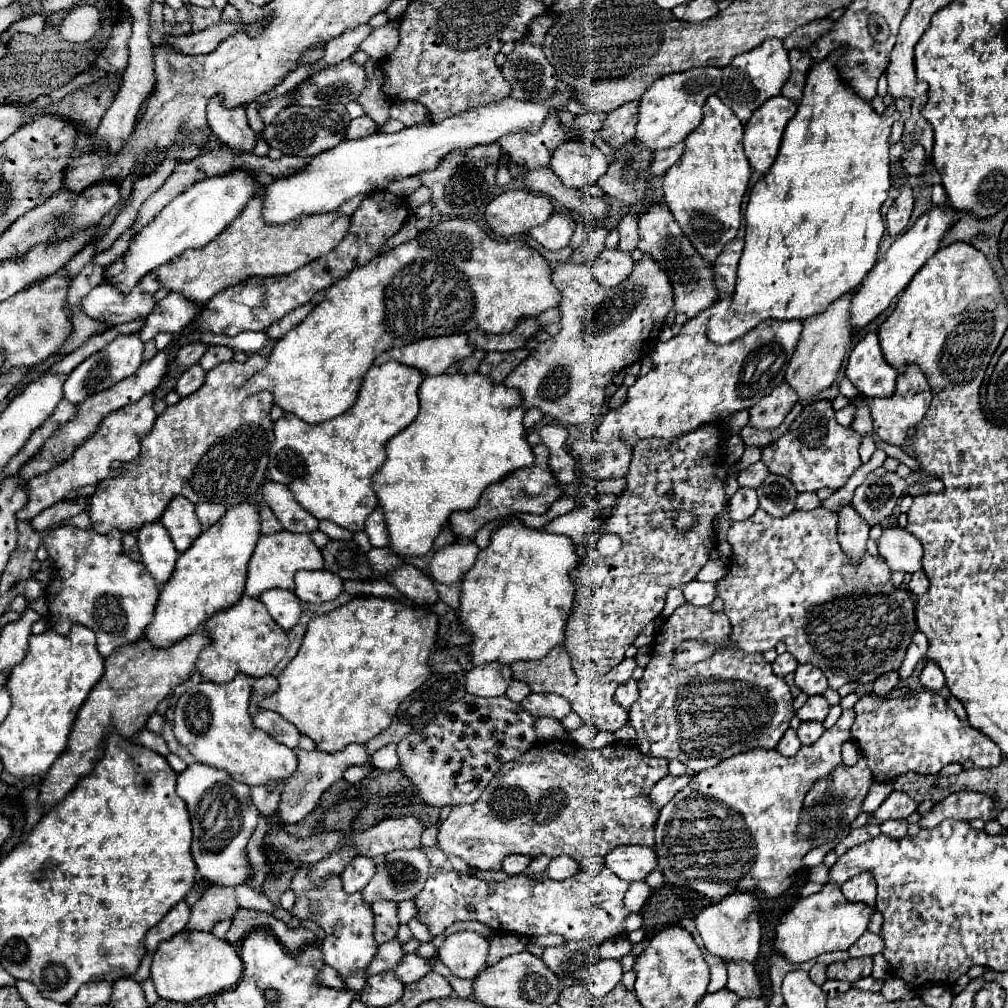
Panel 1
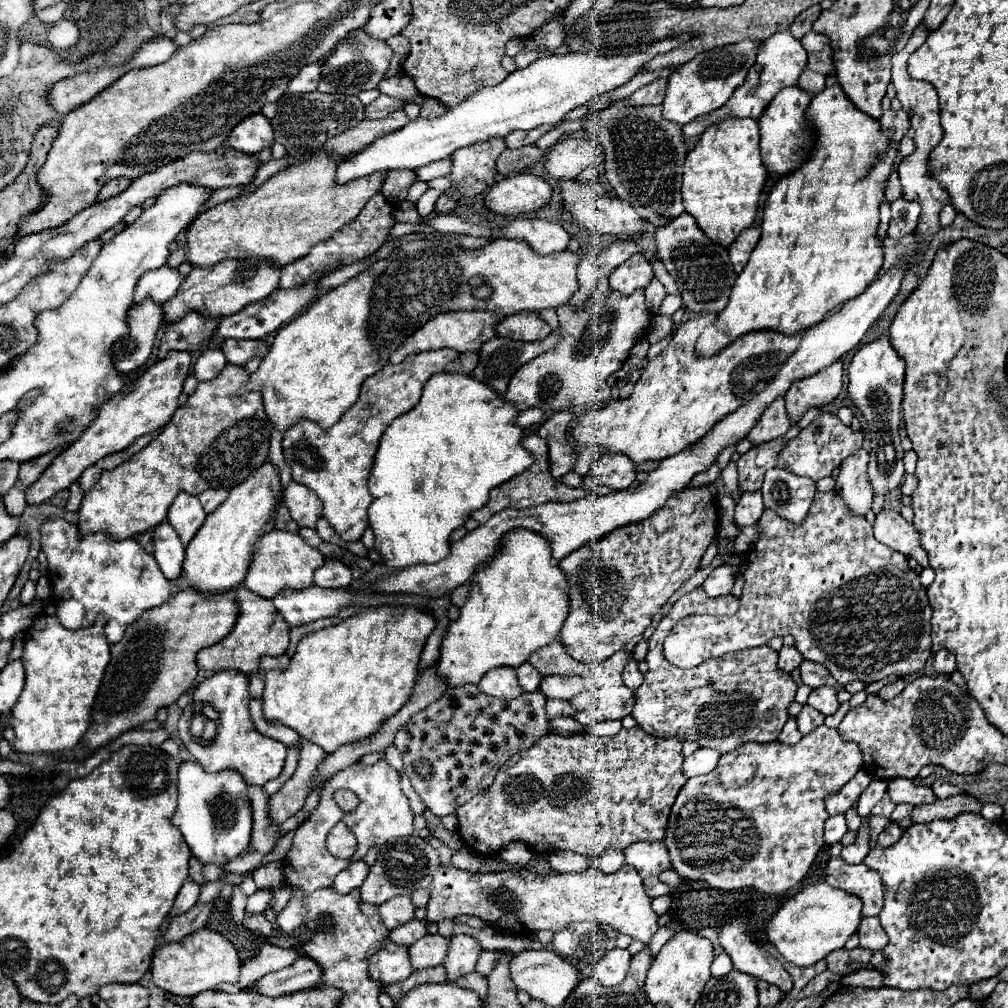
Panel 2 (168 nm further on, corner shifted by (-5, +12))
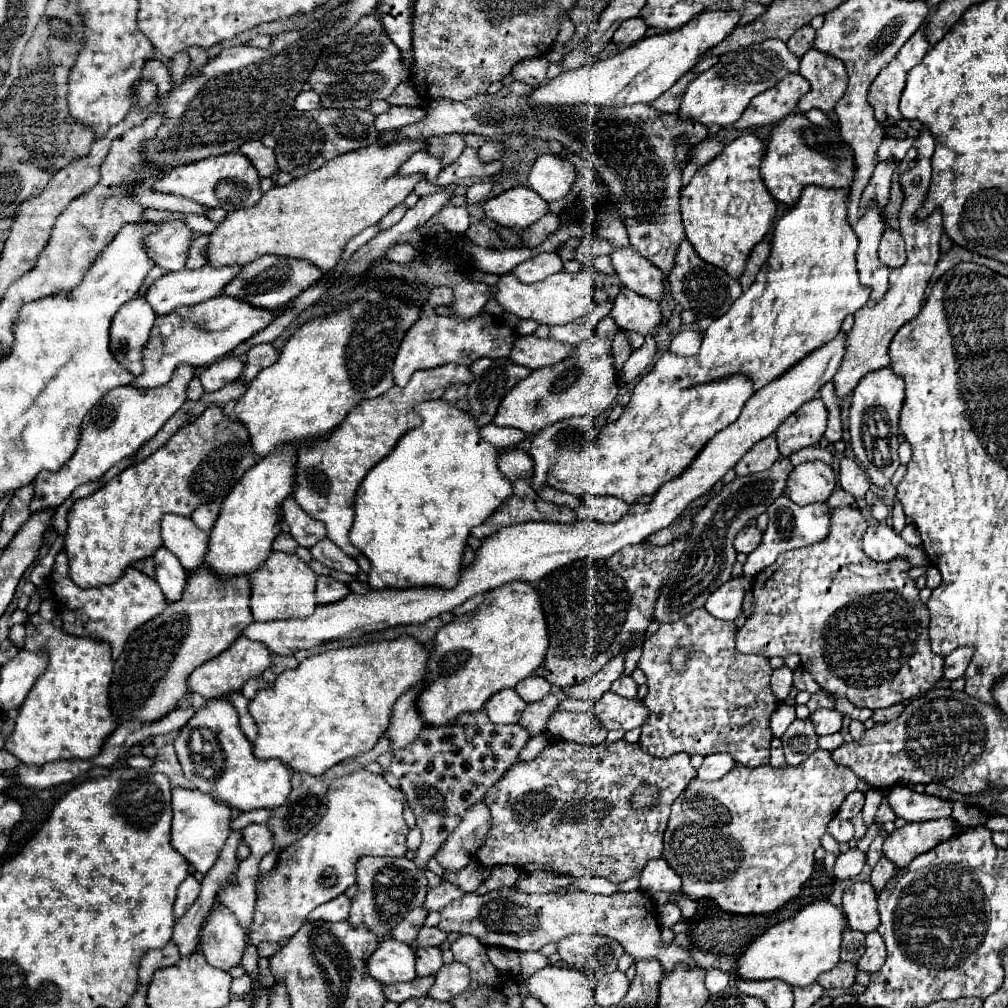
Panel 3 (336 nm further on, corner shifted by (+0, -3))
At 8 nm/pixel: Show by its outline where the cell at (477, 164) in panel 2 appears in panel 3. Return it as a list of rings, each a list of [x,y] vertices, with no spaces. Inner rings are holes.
[[[489,141],[489,143],[485,143],[479,151],[477,151],[477,155],[479,155],[479,159],[483,161],[483,163],[489,163],[489,161],[495,161],[495,159],[501,159],[503,157],[503,145],[501,143],[495,143],[495,141]]]

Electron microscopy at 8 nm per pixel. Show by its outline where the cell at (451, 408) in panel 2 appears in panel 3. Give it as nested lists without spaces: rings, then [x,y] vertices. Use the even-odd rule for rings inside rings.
[[[443,399],[417,403],[415,413],[421,417],[421,425],[401,435],[393,451],[367,473],[355,495],[357,515],[349,539],[371,561],[369,585],[373,589],[419,585],[455,587],[469,531],[481,525],[513,493],[511,481],[497,467],[497,447],[481,439],[473,415]]]

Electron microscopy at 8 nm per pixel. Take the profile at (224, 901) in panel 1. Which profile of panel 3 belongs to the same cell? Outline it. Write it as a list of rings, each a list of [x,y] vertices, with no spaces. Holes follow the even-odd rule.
[[[169,941],[163,949],[157,951],[147,951],[145,959],[141,959],[141,967],[139,967],[139,983],[147,985],[153,977],[153,971],[159,967],[169,967],[173,963],[177,963],[181,959],[179,949],[173,941]]]

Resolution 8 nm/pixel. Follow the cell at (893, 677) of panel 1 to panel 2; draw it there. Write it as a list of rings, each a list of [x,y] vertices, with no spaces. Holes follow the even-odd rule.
[[[896,680],[896,682],[892,682],[892,684],[886,684],[882,690],[880,690],[880,698],[882,700],[890,700],[890,698],[894,698],[894,696],[898,696],[902,690],[904,690],[904,680]]]

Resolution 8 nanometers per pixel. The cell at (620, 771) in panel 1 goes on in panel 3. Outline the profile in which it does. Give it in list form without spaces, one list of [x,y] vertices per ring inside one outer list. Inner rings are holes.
[[[553,741],[549,747],[545,747],[533,761],[519,761],[515,763],[505,775],[503,779],[499,779],[483,797],[483,801],[487,803],[489,811],[491,811],[491,829],[483,841],[483,845],[479,847],[479,851],[475,853],[475,859],[483,865],[483,867],[495,867],[495,865],[515,865],[519,869],[523,869],[525,873],[533,873],[533,871],[549,871],[549,873],[557,873],[557,875],[569,875],[569,877],[603,877],[611,883],[619,883],[625,881],[629,877],[635,877],[641,867],[649,861],[649,859],[657,859],[661,857],[663,851],[663,833],[667,829],[667,821],[669,821],[669,813],[671,813],[671,805],[673,801],[681,795],[681,791],[687,787],[687,783],[695,777],[695,769],[689,763],[689,755],[685,753],[677,753],[671,757],[653,757],[649,753],[643,753],[639,749],[637,743],[627,743],[627,741],[617,741],[617,743],[601,743],[601,745],[579,745],[579,743],[569,743],[569,741]],[[641,787],[657,787],[657,799],[655,803],[651,803],[645,809],[635,809],[631,805],[633,795],[641,789]]]

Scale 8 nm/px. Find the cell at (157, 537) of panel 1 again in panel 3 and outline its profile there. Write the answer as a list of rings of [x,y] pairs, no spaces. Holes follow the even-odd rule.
[[[159,547],[155,551],[153,561],[155,581],[159,583],[163,595],[167,597],[167,601],[177,601],[187,583],[187,571],[181,567],[181,563],[177,563],[177,557],[165,547]]]

